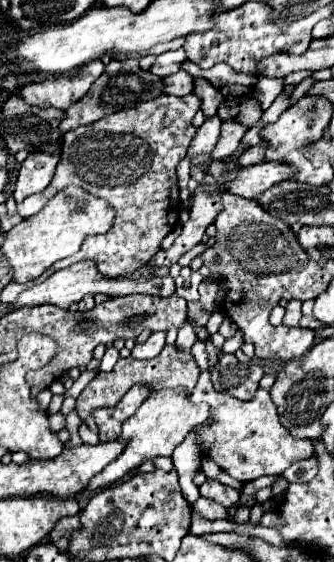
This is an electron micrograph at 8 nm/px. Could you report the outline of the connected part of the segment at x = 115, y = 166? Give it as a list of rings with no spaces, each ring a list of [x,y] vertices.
[[[193,93],[185,97],[161,95],[63,135],[61,159],[49,187],[19,203],[17,213],[31,217],[61,189],[75,185],[95,197],[103,197],[115,209],[115,223],[107,233],[87,237],[79,253],[55,263],[43,275],[51,275],[83,259],[93,259],[105,277],[131,275],[131,271],[139,269],[141,263],[147,263],[161,249],[163,237],[179,223],[177,165],[187,155],[187,147],[195,137],[191,121],[199,107],[199,97]]]

